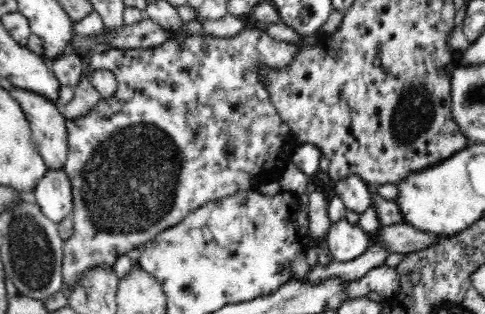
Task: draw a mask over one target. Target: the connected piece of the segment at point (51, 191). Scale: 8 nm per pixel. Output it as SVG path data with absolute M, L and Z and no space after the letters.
M48 171L40 179L31 198L50 221L59 224L73 208L71 185L64 171Z

